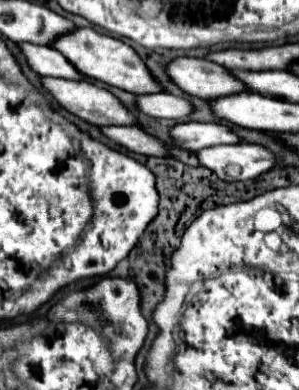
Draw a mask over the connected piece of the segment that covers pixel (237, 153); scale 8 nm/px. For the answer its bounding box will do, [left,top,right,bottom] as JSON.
[196,143,274,181]

